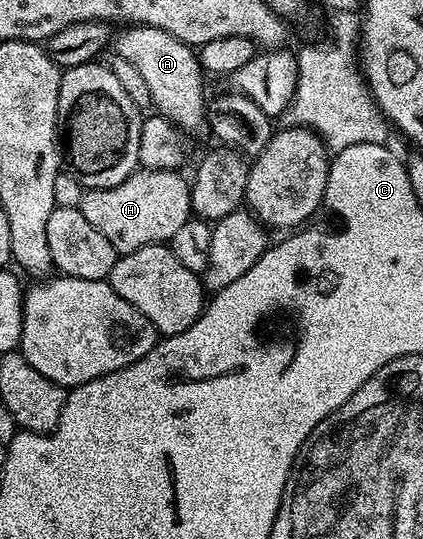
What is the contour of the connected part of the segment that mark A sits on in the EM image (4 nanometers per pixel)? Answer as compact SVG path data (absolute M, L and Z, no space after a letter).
M136 25L126 27L122 34L112 41L112 52L120 55L120 59L128 59L140 71L144 83L148 83L150 100L153 108L161 116L167 117L172 124L177 125L183 134L190 135L208 121L208 106L206 97L202 94L202 77L204 70L198 62L197 52L191 46L185 45L180 39L160 31L156 27Z

